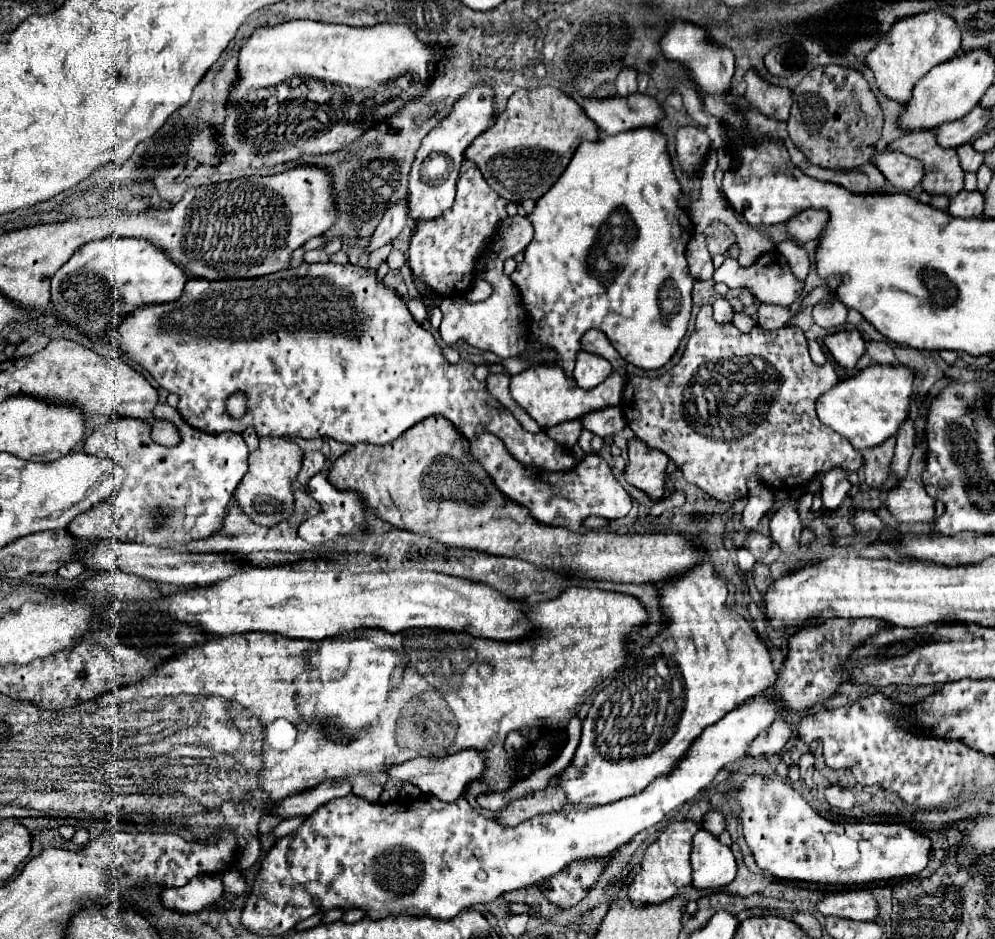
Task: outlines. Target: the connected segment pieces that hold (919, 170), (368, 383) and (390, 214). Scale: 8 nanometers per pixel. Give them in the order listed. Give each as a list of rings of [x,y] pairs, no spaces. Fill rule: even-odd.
[[[884,148],[876,156],[876,168],[884,174],[884,178],[898,190],[910,192],[914,190],[924,178],[924,166],[902,152],[890,152]]]
[[[302,264],[300,268],[288,268],[284,272],[276,272],[276,274],[268,274],[268,276],[260,276],[260,278],[244,278],[244,280],[224,280],[224,282],[208,282],[208,280],[190,280],[184,288],[184,294],[180,300],[170,302],[170,304],[158,304],[158,306],[146,306],[142,310],[132,312],[122,326],[116,330],[114,340],[118,342],[118,346],[126,352],[126,356],[138,364],[142,364],[150,376],[168,392],[178,394],[180,402],[178,402],[178,412],[180,416],[186,418],[186,422],[190,426],[196,426],[204,432],[212,432],[212,434],[220,434],[220,432],[244,432],[248,426],[254,426],[258,436],[272,436],[272,438],[280,438],[280,436],[298,436],[298,438],[332,438],[336,442],[342,444],[358,444],[358,442],[368,442],[368,444],[390,444],[392,440],[396,440],[402,432],[406,432],[408,428],[412,428],[416,422],[432,416],[432,414],[442,414],[444,418],[448,418],[456,430],[472,440],[476,434],[480,432],[492,432],[496,436],[502,438],[502,442],[506,444],[508,452],[522,462],[524,466],[534,466],[534,468],[544,468],[544,470],[558,470],[558,472],[566,472],[572,466],[576,466],[576,458],[572,454],[568,454],[566,448],[562,448],[560,444],[556,444],[552,438],[548,438],[544,432],[540,434],[530,434],[526,432],[520,422],[510,414],[508,408],[504,408],[498,400],[494,400],[488,392],[486,392],[486,384],[478,382],[474,378],[474,366],[466,360],[460,360],[460,366],[448,364],[442,356],[442,350],[438,346],[438,342],[434,340],[434,336],[422,328],[412,314],[406,308],[406,302],[402,298],[398,298],[390,288],[386,288],[384,284],[376,282],[376,272],[370,272],[368,268],[360,268],[354,264]],[[236,392],[244,392],[246,394],[246,414],[240,418],[232,418],[226,410],[226,400],[236,394]]]
[[[402,200],[402,202],[394,204],[384,214],[384,218],[380,220],[370,244],[366,246],[366,252],[374,252],[380,246],[386,246],[386,244],[394,242],[394,238],[404,230],[406,224],[408,224],[408,206],[406,206],[406,200]]]

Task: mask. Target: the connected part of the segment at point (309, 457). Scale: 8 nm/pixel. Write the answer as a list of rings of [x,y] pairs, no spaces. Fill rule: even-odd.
[[[308,452],[304,454],[304,462],[302,462],[302,470],[298,474],[298,482],[300,482],[300,490],[306,490],[308,480],[318,474],[326,464],[326,456],[322,452]]]

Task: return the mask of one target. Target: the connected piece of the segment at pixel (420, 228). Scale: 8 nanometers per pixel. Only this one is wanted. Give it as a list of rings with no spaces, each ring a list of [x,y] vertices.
[[[478,168],[466,170],[458,180],[454,206],[440,218],[418,222],[408,252],[408,266],[412,268],[412,274],[422,276],[440,296],[454,298],[464,294],[474,280],[474,266],[480,254],[490,246],[498,224],[508,216],[506,204],[508,202],[486,184]]]

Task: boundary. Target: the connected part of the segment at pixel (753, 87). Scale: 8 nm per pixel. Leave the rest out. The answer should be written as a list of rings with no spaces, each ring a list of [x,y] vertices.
[[[750,70],[744,76],[744,80],[746,80],[744,98],[752,108],[758,108],[768,118],[776,118],[782,122],[788,120],[788,112],[792,106],[792,92],[788,88],[778,88],[764,82],[762,78],[758,78],[754,70]]]

